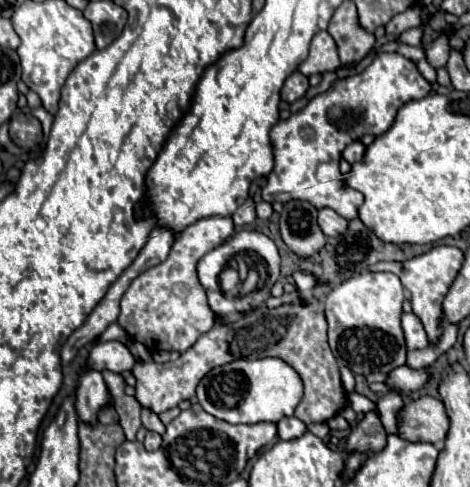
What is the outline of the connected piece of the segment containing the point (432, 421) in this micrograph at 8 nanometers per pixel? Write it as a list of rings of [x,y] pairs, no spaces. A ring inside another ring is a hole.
[[[432,396],[410,400],[398,412],[398,436],[408,442],[442,444],[448,434],[448,416],[444,404]]]

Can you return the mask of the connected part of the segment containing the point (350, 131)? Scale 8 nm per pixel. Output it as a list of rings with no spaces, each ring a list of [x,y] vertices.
[[[378,52],[374,60],[358,74],[338,78],[330,90],[314,96],[306,108],[278,122],[270,130],[274,168],[262,190],[266,202],[306,200],[316,208],[332,208],[346,220],[358,216],[364,196],[344,182],[340,172],[342,150],[364,134],[384,134],[400,106],[430,94],[430,84],[422,78],[416,64],[400,54]]]

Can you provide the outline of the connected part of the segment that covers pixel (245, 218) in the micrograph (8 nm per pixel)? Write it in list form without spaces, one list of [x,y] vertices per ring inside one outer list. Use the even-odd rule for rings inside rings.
[[[250,198],[232,214],[232,220],[234,220],[236,228],[242,228],[244,224],[254,222],[254,218],[256,218],[256,210],[254,210],[254,200],[250,200]]]

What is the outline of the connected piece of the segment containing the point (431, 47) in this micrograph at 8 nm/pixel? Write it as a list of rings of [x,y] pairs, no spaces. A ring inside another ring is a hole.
[[[446,36],[434,40],[432,44],[428,44],[428,46],[424,46],[424,48],[426,48],[426,58],[428,58],[428,62],[430,62],[434,68],[446,66],[448,56],[450,56],[450,46],[448,46],[448,38],[446,38]]]

